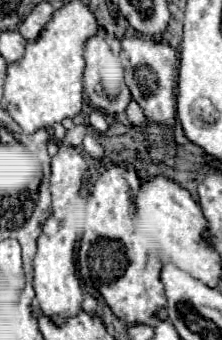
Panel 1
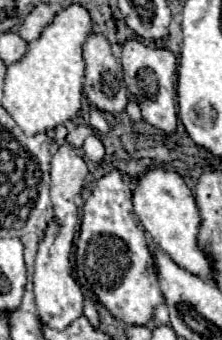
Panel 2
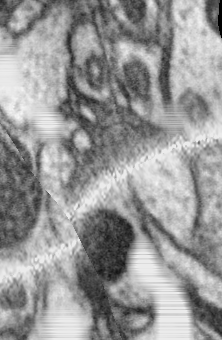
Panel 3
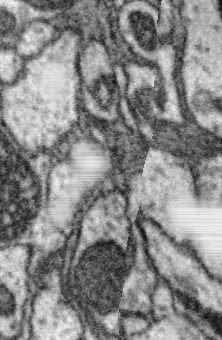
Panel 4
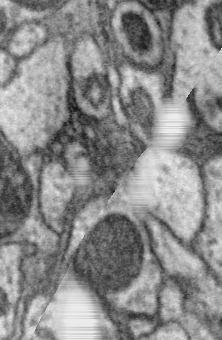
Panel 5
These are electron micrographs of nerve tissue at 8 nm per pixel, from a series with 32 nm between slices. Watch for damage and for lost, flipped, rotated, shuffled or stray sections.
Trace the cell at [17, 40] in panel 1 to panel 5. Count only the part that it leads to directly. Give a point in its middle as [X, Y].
[0, 67]

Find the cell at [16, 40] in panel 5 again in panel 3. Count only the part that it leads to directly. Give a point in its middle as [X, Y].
[23, 16]

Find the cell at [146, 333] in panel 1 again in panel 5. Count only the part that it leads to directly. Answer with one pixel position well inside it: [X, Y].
[137, 327]

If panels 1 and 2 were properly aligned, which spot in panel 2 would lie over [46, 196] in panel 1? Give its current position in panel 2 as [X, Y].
[46, 196]

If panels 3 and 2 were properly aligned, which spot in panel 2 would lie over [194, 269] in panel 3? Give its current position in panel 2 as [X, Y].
[192, 285]

